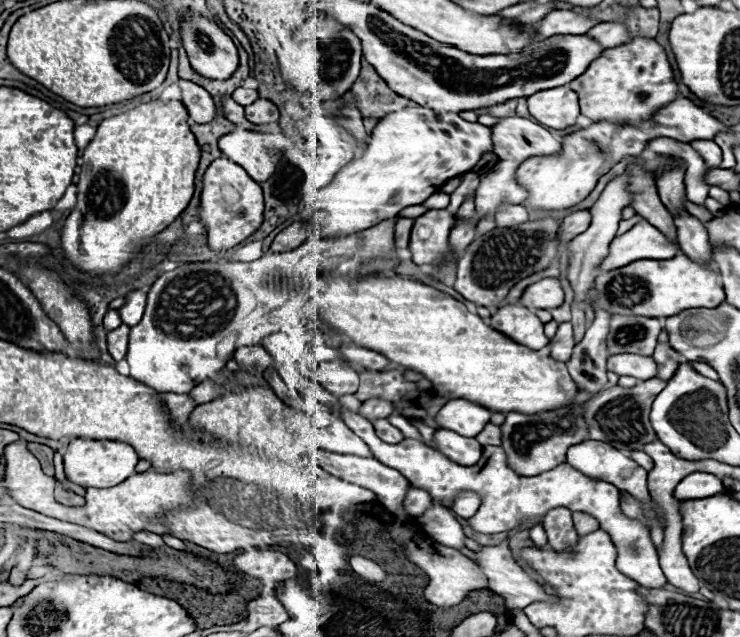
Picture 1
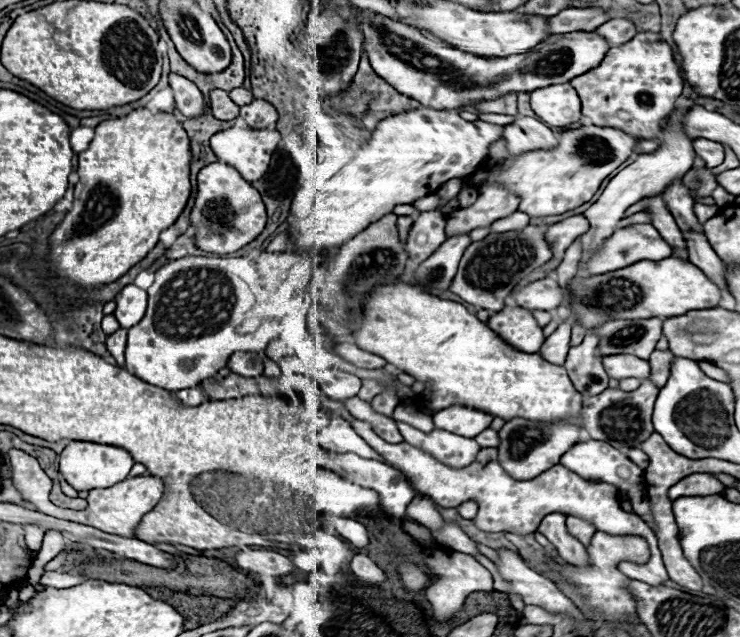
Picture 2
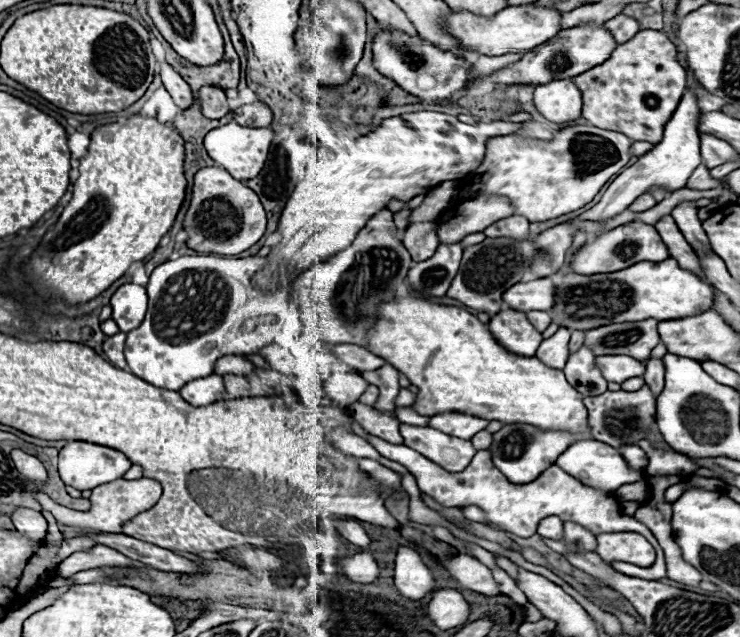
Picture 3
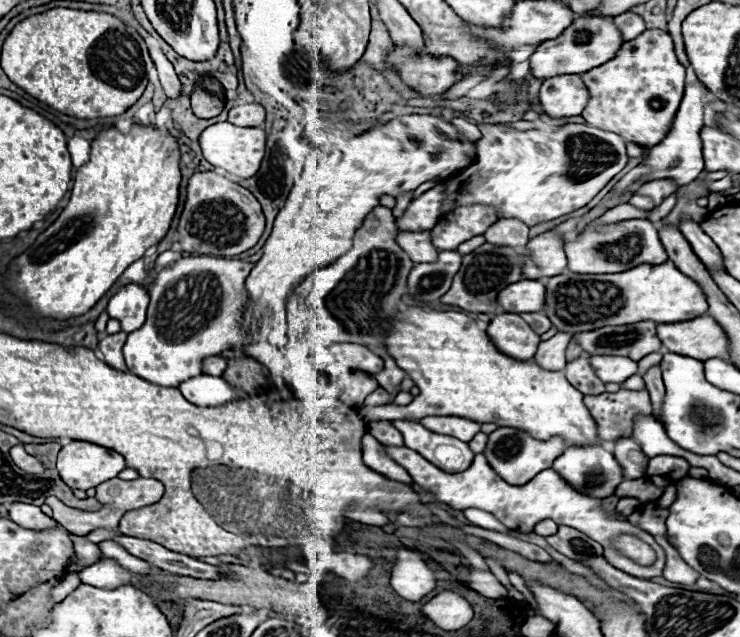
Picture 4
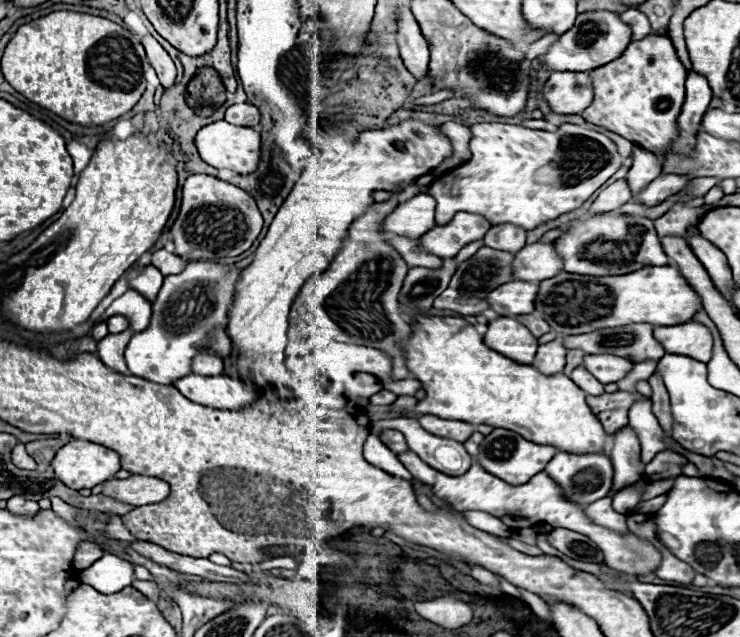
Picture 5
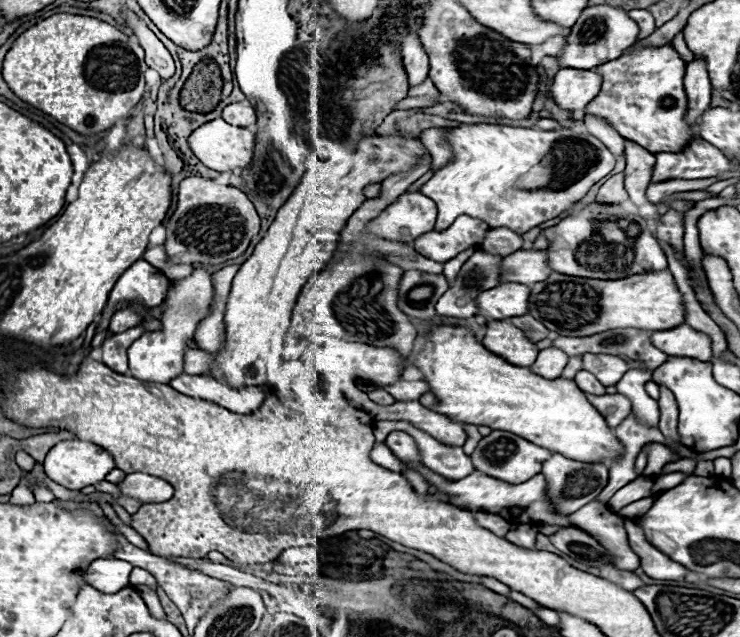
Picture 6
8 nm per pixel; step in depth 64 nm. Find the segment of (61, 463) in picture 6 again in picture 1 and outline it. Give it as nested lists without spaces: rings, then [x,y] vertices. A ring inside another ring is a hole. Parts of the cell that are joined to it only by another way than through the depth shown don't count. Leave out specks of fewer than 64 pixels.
[[[74,438],[64,452],[64,474],[68,476],[70,482],[82,488],[112,488],[124,482],[128,476],[132,476],[136,464],[138,464],[138,456],[134,448],[126,446],[124,442]]]

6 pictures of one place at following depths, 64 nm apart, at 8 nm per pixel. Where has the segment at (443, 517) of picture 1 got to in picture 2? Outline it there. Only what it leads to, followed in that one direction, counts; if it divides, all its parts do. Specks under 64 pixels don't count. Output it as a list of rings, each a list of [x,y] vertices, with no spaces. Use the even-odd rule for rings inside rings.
[[[446,522],[444,528],[442,528],[440,532],[432,532],[432,536],[434,536],[440,544],[444,544],[444,546],[456,550],[456,552],[464,552],[464,554],[470,554],[470,556],[482,556],[480,550],[478,550],[478,546],[476,546],[476,542],[472,542],[472,540],[470,540],[456,524],[452,524],[452,522]]]

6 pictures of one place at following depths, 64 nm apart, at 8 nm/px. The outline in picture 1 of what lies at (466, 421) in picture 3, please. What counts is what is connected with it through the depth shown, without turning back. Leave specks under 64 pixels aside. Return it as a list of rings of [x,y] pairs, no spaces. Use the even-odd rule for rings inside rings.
[[[450,400],[436,414],[436,424],[460,436],[476,436],[490,422],[490,416],[492,412],[484,406],[468,400]]]

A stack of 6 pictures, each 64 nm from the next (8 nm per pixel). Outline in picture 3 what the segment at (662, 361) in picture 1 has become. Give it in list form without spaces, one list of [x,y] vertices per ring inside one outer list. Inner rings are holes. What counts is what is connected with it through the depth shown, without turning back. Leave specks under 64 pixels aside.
[[[650,358],[646,364],[644,380],[650,386],[654,398],[660,396],[660,390],[664,390],[664,364],[660,358]]]

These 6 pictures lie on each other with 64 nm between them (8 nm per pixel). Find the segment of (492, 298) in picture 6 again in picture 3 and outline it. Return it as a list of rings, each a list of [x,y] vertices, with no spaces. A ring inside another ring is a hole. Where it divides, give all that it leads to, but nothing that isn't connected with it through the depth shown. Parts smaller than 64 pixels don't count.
[[[538,278],[532,282],[518,282],[508,288],[504,294],[504,304],[512,310],[530,312],[530,310],[550,310],[552,308],[554,284],[550,278]]]

